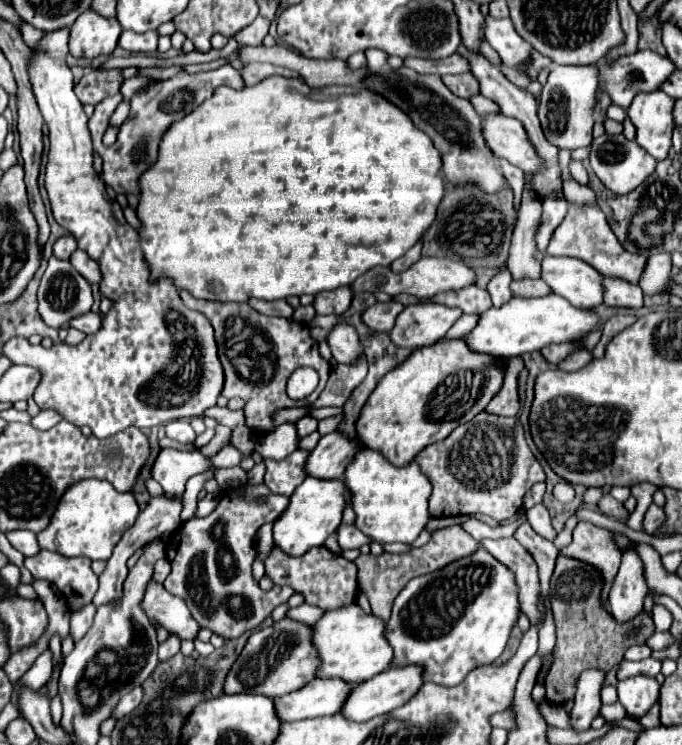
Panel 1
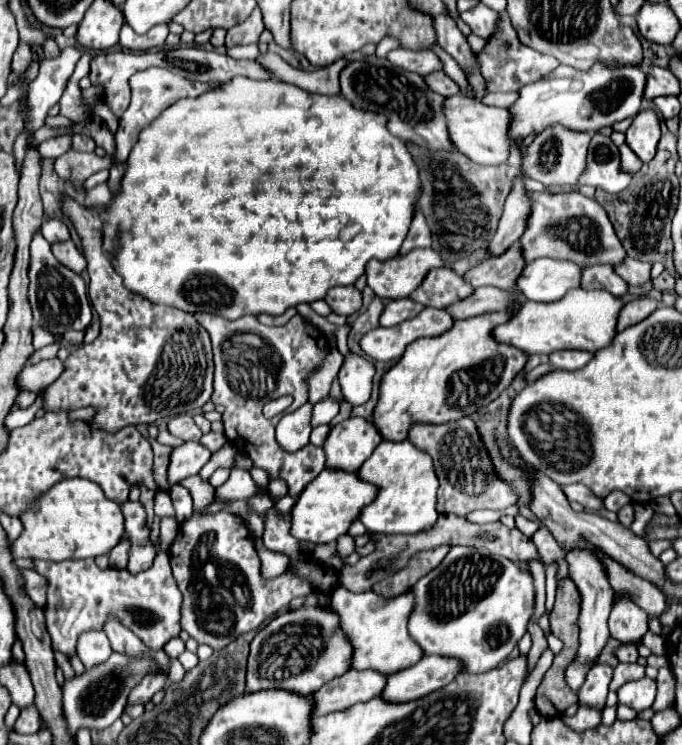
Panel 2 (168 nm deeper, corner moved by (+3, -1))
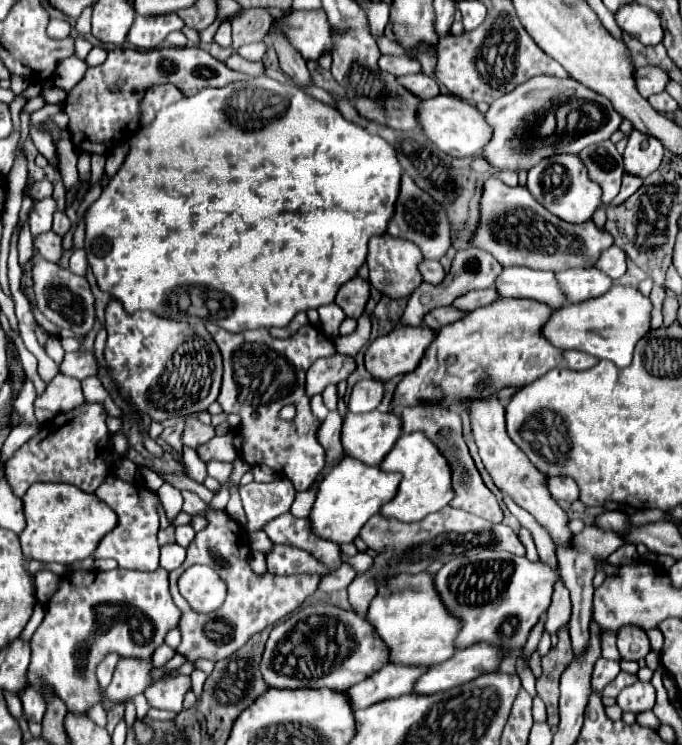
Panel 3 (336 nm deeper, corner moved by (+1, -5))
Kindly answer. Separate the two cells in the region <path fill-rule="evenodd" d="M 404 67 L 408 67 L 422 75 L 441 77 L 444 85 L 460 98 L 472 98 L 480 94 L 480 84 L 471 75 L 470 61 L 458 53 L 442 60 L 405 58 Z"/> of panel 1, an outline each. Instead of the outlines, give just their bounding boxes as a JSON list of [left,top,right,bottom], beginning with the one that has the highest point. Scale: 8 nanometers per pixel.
[[403,53,471,77],[441,72,480,99]]

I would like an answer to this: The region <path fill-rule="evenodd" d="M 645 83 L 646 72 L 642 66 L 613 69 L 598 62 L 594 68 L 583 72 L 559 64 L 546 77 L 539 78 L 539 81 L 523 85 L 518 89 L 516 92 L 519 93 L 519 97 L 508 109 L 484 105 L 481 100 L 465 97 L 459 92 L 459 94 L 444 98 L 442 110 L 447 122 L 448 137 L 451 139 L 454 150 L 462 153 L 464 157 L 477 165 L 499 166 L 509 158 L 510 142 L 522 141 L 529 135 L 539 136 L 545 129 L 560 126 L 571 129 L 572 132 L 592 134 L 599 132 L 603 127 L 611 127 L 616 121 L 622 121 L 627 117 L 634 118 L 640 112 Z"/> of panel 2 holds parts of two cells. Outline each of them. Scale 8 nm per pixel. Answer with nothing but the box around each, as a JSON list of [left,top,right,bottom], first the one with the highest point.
[[506,62,646,142],[443,92,510,166]]

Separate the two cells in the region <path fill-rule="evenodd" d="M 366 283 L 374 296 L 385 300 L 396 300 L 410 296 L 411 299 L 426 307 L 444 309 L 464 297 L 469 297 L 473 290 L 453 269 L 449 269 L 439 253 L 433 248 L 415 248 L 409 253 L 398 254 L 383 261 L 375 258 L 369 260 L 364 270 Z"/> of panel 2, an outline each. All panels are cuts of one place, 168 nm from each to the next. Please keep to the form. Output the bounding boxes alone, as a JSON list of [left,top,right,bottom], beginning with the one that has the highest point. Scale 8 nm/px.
[[364,248,445,300],[410,265,473,309]]

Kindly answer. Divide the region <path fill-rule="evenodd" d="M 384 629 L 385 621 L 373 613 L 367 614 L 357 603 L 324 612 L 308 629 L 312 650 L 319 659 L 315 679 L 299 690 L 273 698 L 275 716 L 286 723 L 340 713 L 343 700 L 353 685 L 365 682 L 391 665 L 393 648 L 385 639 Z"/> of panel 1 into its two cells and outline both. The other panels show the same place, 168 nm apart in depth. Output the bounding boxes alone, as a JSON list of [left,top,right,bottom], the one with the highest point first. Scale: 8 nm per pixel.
[[310,604,393,685],[273,678,350,723]]

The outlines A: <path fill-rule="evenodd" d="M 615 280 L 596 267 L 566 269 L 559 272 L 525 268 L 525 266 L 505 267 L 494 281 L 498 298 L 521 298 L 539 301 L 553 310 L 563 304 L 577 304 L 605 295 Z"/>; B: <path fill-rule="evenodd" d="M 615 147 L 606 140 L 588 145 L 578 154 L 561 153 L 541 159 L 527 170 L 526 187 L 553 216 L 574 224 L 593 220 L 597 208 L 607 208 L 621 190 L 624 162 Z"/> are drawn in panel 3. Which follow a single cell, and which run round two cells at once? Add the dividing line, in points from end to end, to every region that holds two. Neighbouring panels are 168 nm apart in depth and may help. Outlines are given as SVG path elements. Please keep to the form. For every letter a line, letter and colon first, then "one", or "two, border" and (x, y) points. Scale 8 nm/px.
A: two, border (556, 272), (554, 277), (565, 296), (564, 303)
B: two, border (578, 153), (585, 165), (588, 176), (601, 190), (600, 198), (602, 205)

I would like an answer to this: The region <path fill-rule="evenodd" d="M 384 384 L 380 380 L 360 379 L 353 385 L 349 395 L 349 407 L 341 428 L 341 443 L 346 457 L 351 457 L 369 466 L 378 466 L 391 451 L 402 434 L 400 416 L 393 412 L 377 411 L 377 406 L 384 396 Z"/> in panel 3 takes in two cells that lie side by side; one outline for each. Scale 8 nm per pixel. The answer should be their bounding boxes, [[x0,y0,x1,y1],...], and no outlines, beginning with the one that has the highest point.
[[348,379,384,413],[341,410,402,466]]

